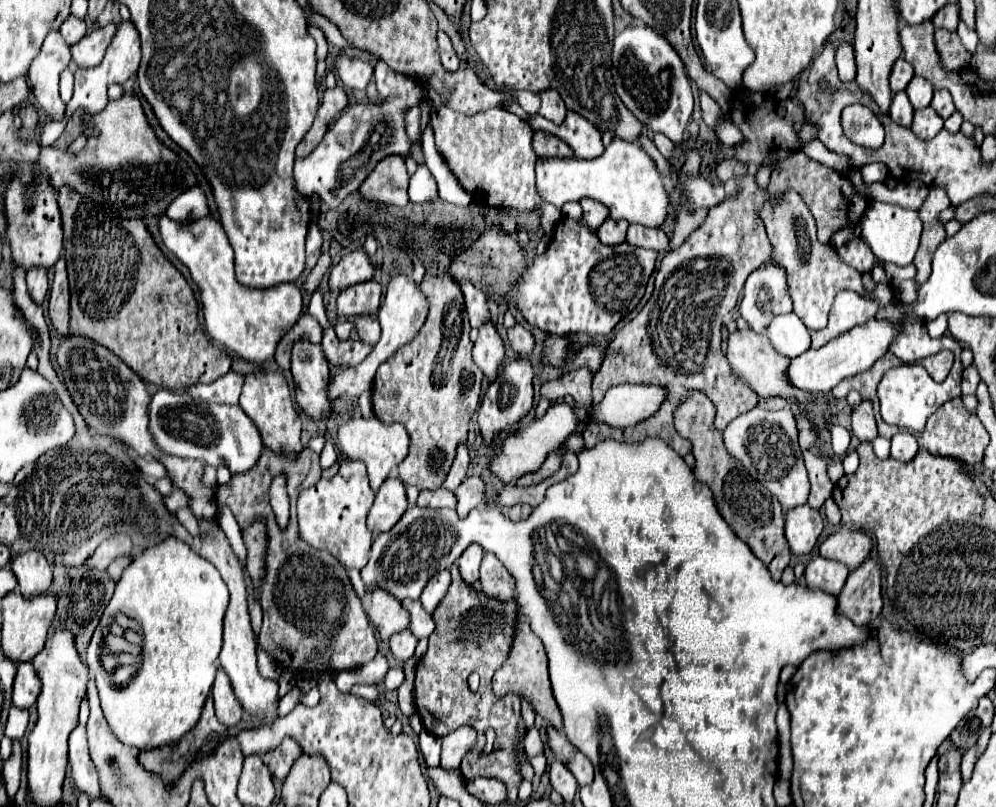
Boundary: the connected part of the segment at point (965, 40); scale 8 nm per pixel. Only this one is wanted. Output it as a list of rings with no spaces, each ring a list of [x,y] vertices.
[[[960,19],[957,34],[963,45],[967,47],[967,51],[969,51],[971,55],[975,55],[975,47],[977,47],[977,43],[979,43],[979,41],[977,41],[977,33],[970,30]]]

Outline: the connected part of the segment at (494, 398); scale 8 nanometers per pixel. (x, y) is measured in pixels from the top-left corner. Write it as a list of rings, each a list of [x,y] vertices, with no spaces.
[[[519,357],[503,365],[503,369],[499,371],[499,377],[489,385],[481,401],[481,407],[477,411],[477,421],[479,421],[479,429],[485,445],[491,447],[503,429],[513,429],[529,413],[531,405],[533,405],[533,369],[527,359]]]

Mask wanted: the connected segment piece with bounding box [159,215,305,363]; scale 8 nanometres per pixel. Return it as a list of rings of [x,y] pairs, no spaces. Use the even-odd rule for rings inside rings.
[[[161,215],[159,233],[163,245],[189,267],[193,281],[201,289],[205,329],[211,339],[245,361],[265,363],[271,359],[281,337],[297,323],[297,317],[305,309],[301,289],[295,283],[281,283],[269,289],[251,289],[237,283],[233,249],[217,219],[203,217],[193,223],[179,223]]]

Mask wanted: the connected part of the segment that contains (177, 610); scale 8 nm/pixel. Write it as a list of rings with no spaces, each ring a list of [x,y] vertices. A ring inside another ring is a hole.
[[[165,537],[165,541],[161,541],[153,549],[143,549],[141,553],[133,555],[131,565],[125,567],[121,579],[117,581],[115,593],[109,605],[105,607],[105,613],[87,647],[87,665],[91,671],[95,671],[103,713],[113,733],[119,737],[119,741],[123,741],[125,745],[135,745],[139,749],[169,745],[169,743],[177,743],[179,737],[185,735],[199,721],[201,707],[215,681],[215,671],[217,671],[215,663],[221,651],[223,617],[227,605],[229,605],[229,591],[221,575],[217,573],[217,567],[211,561],[205,561],[195,549],[191,549],[183,541],[177,541],[177,537]],[[115,613],[125,613],[127,617],[137,619],[143,635],[143,651],[141,651],[143,663],[125,687],[111,685],[107,677],[107,669],[100,661],[103,631],[111,623]]]

